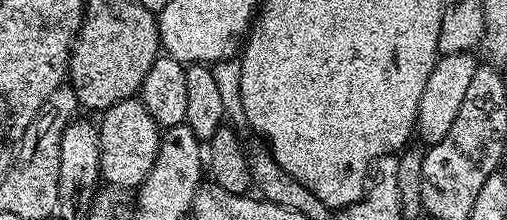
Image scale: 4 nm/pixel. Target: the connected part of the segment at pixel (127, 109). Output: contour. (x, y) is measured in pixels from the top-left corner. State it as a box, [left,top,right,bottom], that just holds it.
[100,96,162,191]

